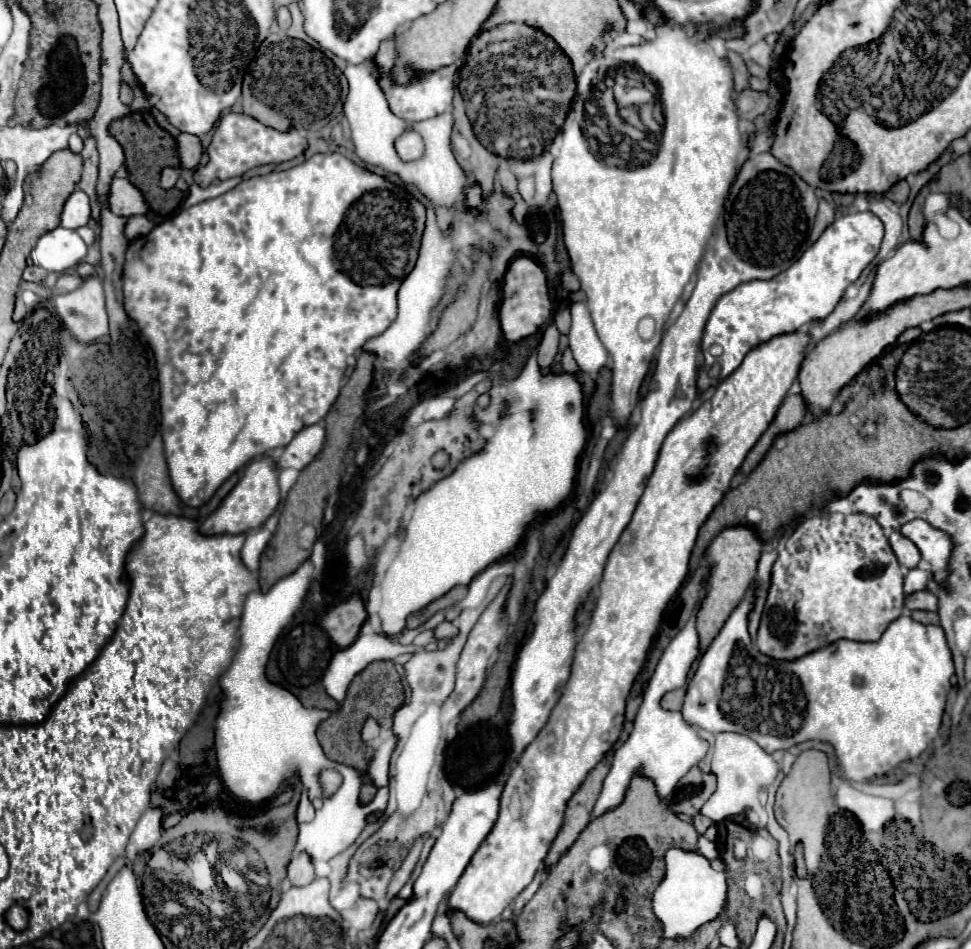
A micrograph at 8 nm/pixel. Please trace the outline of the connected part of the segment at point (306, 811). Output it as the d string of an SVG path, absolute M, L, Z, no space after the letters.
M304 791L302 797L300 797L300 803L298 803L296 821L298 821L298 823L306 823L306 821L312 821L312 819L314 819L314 807L312 807L312 803L308 801L308 795L306 795L306 791Z

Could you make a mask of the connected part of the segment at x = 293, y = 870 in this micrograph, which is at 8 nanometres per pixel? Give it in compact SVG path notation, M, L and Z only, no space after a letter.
M298 853L292 857L292 861L288 865L288 879L296 887L304 887L314 879L314 865L308 859L308 855Z

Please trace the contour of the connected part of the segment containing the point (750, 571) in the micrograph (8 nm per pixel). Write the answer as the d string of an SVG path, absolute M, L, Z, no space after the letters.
M730 527L724 529L708 547L706 559L710 567L708 577L708 591L704 599L700 601L700 609L696 613L696 629L700 637L700 653L708 649L712 639L718 635L730 613L738 607L738 603L744 599L746 591L750 589L754 577L756 577L756 563L760 559L762 541L750 527Z

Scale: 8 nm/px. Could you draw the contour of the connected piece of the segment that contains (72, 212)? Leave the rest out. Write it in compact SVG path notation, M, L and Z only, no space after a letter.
M76 189L68 197L68 201L64 205L60 225L68 227L68 229L78 229L78 227L84 227L88 221L90 221L90 201L88 201L88 195L84 195L84 191Z

